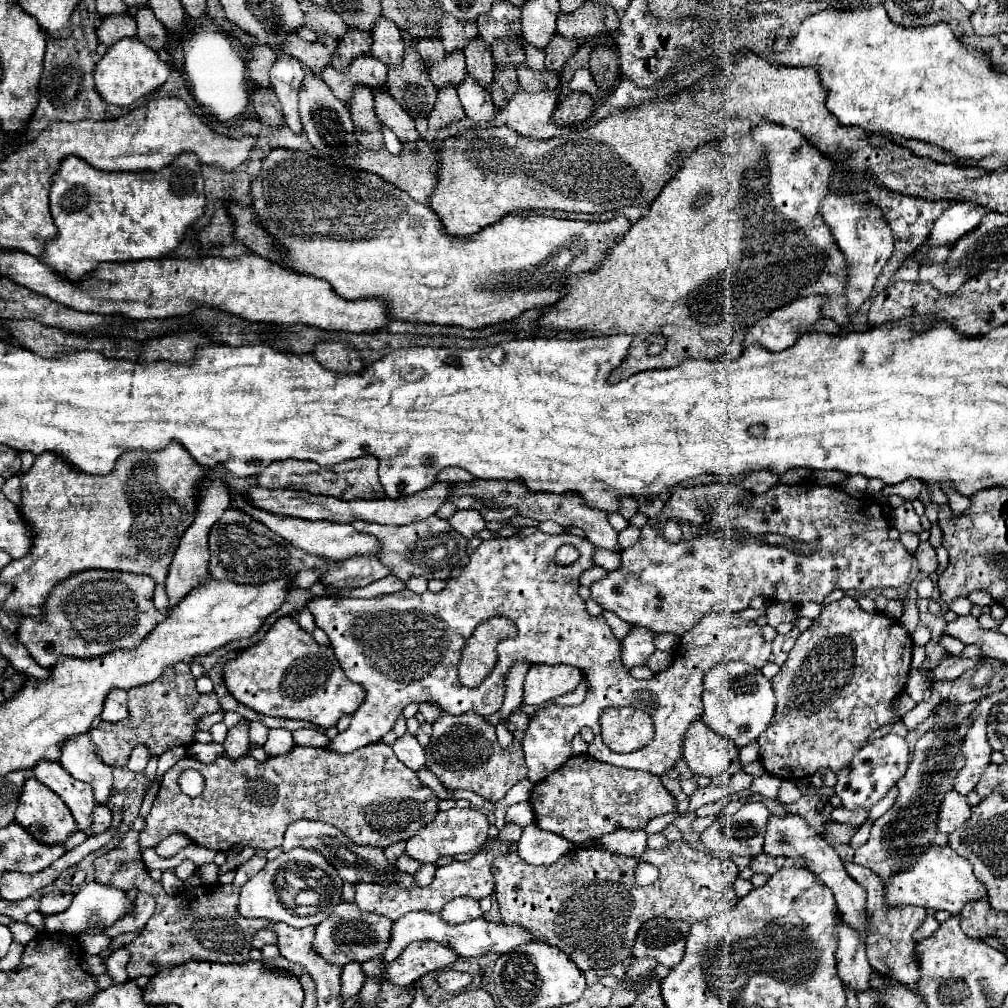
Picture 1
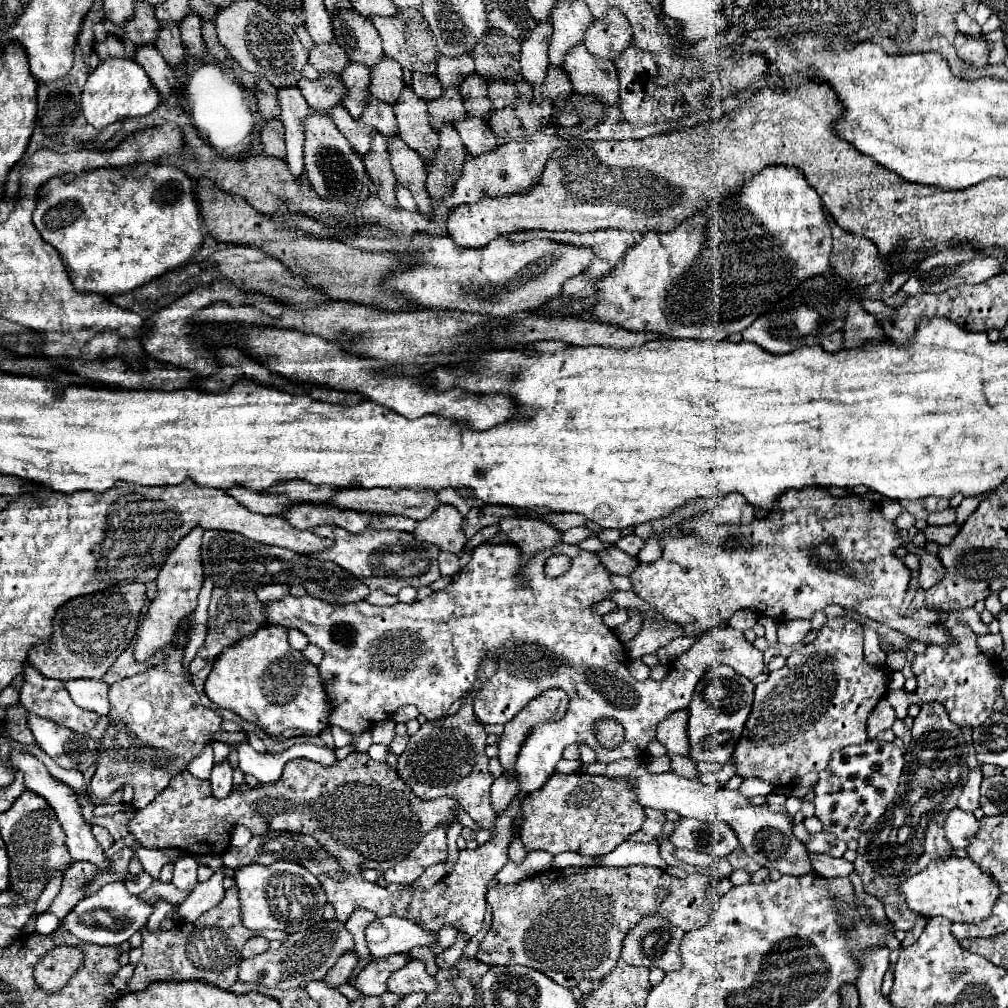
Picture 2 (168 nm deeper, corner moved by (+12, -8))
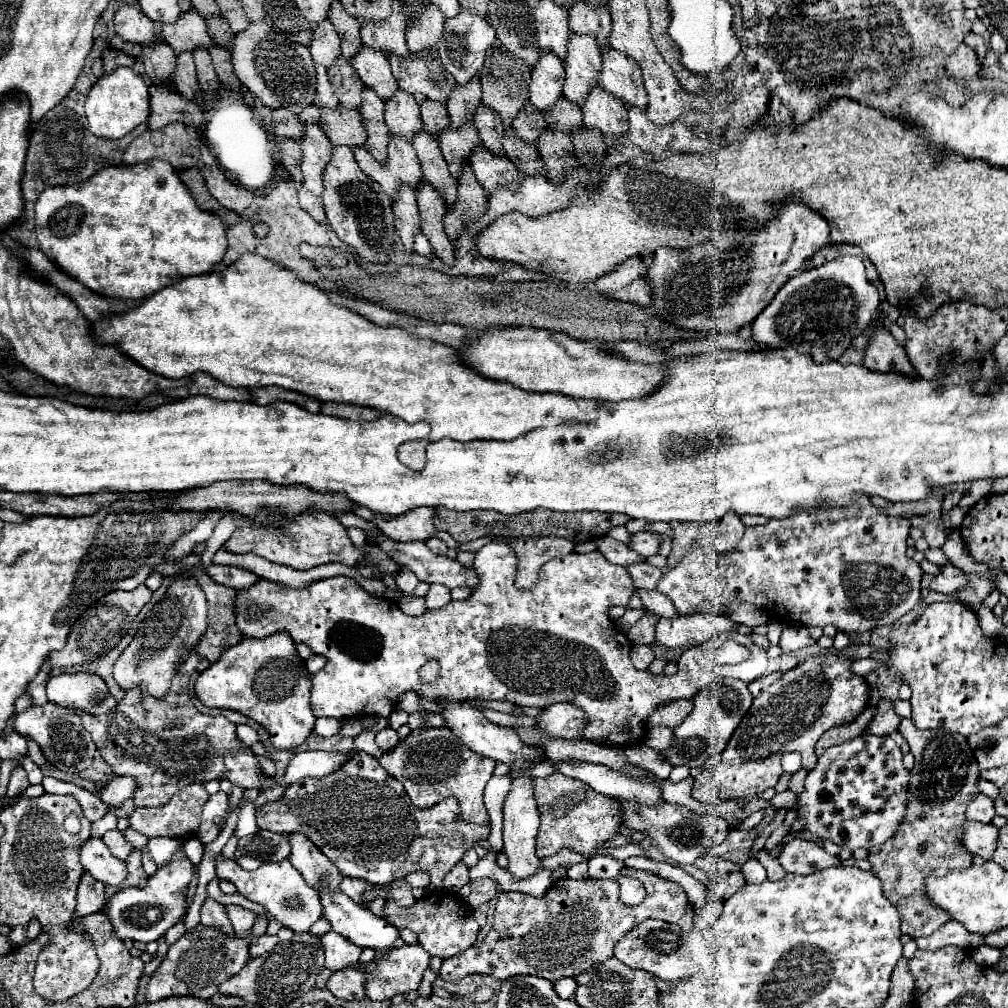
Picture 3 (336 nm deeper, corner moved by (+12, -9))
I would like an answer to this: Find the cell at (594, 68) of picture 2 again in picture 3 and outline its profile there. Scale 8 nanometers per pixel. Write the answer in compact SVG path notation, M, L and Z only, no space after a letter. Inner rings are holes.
M600 84L588 90L586 102L582 104L584 124L598 128L604 136L614 138L628 132L628 114L620 98L606 92Z

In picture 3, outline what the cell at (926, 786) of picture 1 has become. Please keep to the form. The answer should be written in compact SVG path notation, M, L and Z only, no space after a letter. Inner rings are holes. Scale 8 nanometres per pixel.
M902 718L898 732L904 736L904 740L910 744L910 752L916 758L914 768L910 770L910 786L908 786L908 806L906 806L906 818L902 820L896 834L886 840L880 846L874 846L868 850L868 862L870 872L878 876L884 888L884 896L896 906L902 918L902 934L908 934L910 938L922 938L930 936L936 928L946 924L950 916L946 912L940 912L940 908L934 908L926 896L922 896L922 880L926 876L944 876L946 872L960 870L972 864L972 854L966 852L962 844L962 820L966 820L964 810L968 802L972 800L972 794L978 792L976 778L978 778L978 764L974 760L974 754L962 734L956 732L942 732L942 730L918 730L912 720Z

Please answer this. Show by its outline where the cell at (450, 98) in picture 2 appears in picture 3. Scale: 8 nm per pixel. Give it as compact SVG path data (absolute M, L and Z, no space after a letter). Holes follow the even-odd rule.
M466 122L460 128L446 128L442 134L438 134L438 146L448 162L450 174L458 178L458 168L462 166L462 160L470 156L470 148L474 144L480 144L478 130L472 122Z

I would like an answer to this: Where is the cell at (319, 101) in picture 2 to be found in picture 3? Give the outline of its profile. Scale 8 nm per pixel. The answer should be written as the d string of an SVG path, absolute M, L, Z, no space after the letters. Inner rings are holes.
M320 108L318 124L332 144L346 144L350 148L366 144L366 132L362 132L360 112L354 108Z

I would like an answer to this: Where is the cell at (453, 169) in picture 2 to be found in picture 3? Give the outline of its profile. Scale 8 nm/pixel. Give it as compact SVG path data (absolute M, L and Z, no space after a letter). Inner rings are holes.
M462 162L460 178L458 178L458 198L452 206L446 206L444 214L444 230L450 240L454 240L460 232L460 228L480 216L486 208L486 190L478 184L474 170L470 168L470 162Z

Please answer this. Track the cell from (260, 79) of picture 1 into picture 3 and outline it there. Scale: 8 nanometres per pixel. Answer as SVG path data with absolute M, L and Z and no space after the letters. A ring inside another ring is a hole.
M288 108L272 110L272 128L278 136L284 136L284 138L300 138L302 136L300 118L296 114L292 114Z

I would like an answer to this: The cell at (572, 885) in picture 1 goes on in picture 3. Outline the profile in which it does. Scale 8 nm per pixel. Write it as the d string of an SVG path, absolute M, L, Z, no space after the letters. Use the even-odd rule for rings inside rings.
M626 866L622 868L622 876L638 878L644 884L646 898L640 906L622 906L618 902L618 882L612 878L560 878L540 898L520 892L502 892L496 900L496 914L488 936L466 952L446 958L440 968L440 978L452 982L478 972L498 980L516 974L534 974L556 982L566 976L576 978L592 970L598 962L612 958L616 942L646 918L672 922L684 930L694 928L694 908L676 882Z

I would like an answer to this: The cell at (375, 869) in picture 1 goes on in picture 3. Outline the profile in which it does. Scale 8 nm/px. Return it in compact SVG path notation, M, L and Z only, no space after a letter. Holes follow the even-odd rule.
M258 830L252 836L240 838L234 856L234 860L246 870L256 870L262 864L282 862L288 858L290 858L288 836L270 830Z

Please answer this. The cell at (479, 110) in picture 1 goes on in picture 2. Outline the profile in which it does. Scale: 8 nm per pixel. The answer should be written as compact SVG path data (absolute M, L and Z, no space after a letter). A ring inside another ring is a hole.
M468 115L464 121L456 123L456 131L460 133L460 137L466 145L466 151L472 157L490 153L490 151L498 149L502 143L506 143L500 137L496 137L494 131L490 131L490 127L486 125L484 119L478 119L472 115Z

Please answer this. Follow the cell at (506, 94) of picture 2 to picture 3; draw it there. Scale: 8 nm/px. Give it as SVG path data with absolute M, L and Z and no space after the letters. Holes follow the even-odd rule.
M528 106L528 108L522 108L518 112L518 116L514 116L512 120L512 128L506 128L508 136L518 136L518 138L524 138L528 140L530 144L536 142L536 138L542 134L542 130L548 126L546 120L544 120L544 112Z

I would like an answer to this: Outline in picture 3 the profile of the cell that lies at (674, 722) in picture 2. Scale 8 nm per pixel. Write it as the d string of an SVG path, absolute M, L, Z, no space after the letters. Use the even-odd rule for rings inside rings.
M674 700L674 704L666 704L664 708L658 708L650 714L648 726L656 728L656 726L668 726L668 728L676 728L680 726L686 716L692 712L692 700Z

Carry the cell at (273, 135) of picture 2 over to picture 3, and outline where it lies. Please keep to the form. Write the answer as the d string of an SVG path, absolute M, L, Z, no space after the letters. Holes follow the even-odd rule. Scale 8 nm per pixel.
M292 138L280 140L278 152L280 152L280 164L288 170L288 174L296 180L302 180L302 174L300 174L300 168L298 168L298 156L300 156L298 140L292 140Z

